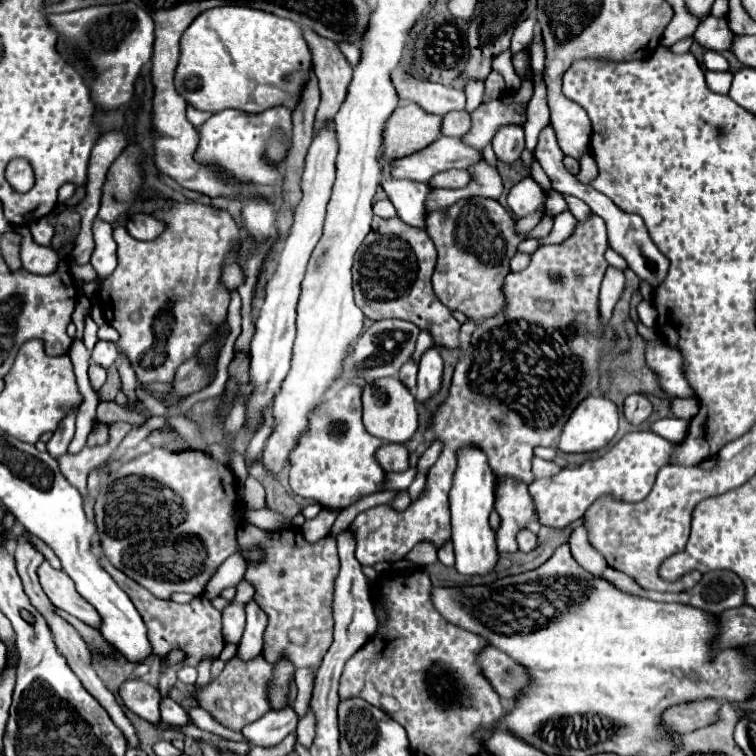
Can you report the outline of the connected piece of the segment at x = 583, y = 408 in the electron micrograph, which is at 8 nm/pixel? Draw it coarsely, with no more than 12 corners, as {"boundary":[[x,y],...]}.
{"boundary":[[586,397],[566,421],[558,449],[602,449],[618,431],[618,407]]}

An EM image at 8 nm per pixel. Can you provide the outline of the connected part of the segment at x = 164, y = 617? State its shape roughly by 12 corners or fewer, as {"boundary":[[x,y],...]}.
{"boundary":[[102,557],[140,613],[156,655],[220,655],[222,617],[206,597],[162,601]]}

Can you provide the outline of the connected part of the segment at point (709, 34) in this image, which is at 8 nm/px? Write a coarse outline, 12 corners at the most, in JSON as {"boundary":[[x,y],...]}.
{"boundary":[[708,15],[694,33],[700,47],[726,51],[734,33],[726,19]]}

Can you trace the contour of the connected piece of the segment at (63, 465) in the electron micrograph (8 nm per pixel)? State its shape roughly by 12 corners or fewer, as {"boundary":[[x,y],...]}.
{"boundary":[[112,423],[104,445],[84,447],[58,459],[62,475],[82,493],[88,519],[95,499],[86,477],[104,463],[130,431],[128,423]]}

